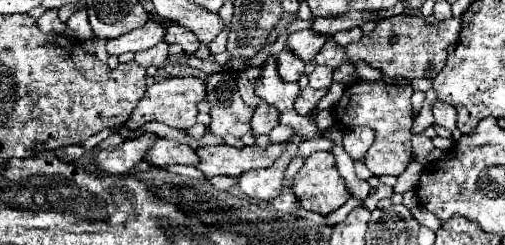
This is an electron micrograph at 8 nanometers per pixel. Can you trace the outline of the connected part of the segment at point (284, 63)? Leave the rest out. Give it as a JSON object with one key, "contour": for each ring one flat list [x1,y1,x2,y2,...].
{"contour":[[284,47,278,55,278,73,284,81,296,83,304,75,304,61,298,59,288,47]]}

